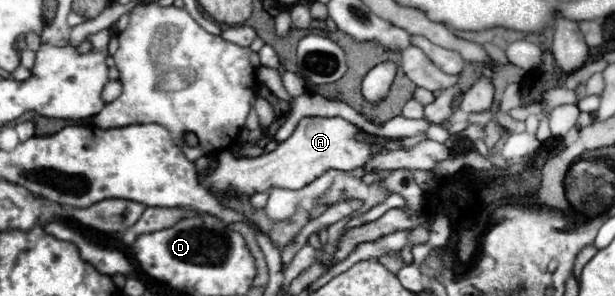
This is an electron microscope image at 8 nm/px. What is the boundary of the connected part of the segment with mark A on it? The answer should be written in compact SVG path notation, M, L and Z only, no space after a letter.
M304 117L300 119L294 133L282 141L274 151L254 157L254 159L238 159L228 149L218 155L218 169L208 175L200 177L200 183L208 189L216 187L220 191L226 191L228 187L236 189L238 193L254 195L258 191L268 191L272 187L286 187L286 189L300 189L308 183L312 183L316 177L320 177L328 169L340 169L340 171L354 171L366 165L372 155L394 149L414 149L418 143L426 141L426 135L418 137L402 137L402 139L388 139L388 137L376 137L370 141L370 135L352 125L350 121L342 117Z

